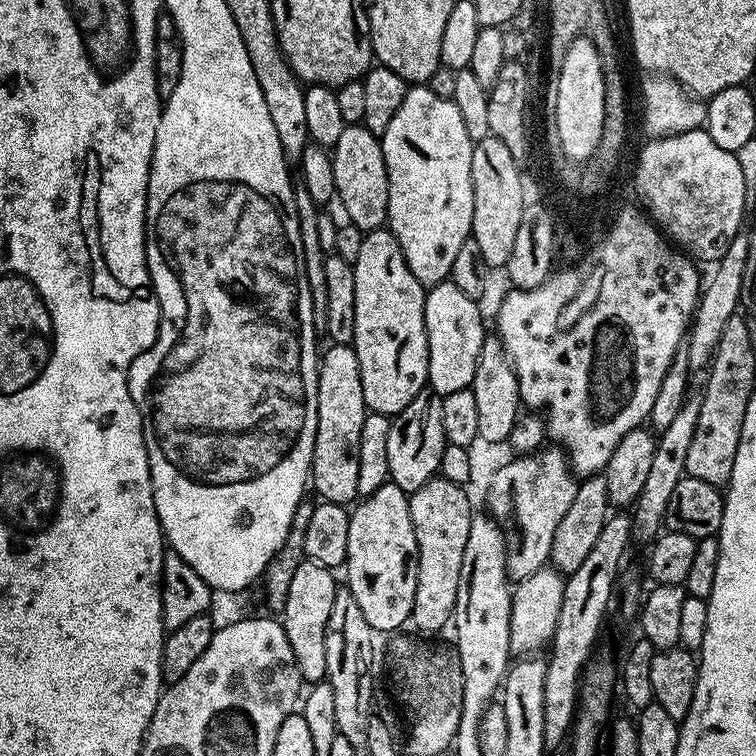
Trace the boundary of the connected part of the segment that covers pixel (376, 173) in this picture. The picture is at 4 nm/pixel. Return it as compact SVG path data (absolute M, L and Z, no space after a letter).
M363 123L349 124L342 130L336 147L331 149L336 183L336 200L344 207L347 223L361 228L364 233L385 227L390 203L390 178L382 154L380 137Z

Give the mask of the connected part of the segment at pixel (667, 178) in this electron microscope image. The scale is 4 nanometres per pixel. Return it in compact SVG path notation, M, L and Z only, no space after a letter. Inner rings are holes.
M707 130L683 132L647 141L636 164L636 192L643 211L658 225L661 232L687 255L700 260L718 262L726 254L730 242L742 230L744 203L748 200L748 184L744 181L741 157L714 143Z

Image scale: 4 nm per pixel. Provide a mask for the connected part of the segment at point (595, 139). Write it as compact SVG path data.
M575 40L558 61L560 73L556 76L557 122L560 148L573 162L585 162L598 150L606 114L606 86L598 50L591 40Z

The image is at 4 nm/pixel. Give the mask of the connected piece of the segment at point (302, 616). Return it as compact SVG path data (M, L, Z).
M306 558L294 573L290 594L286 594L282 623L286 638L290 638L290 650L294 650L294 662L298 662L301 681L309 685L321 683L326 677L326 622L330 622L337 587L331 568L323 568Z

